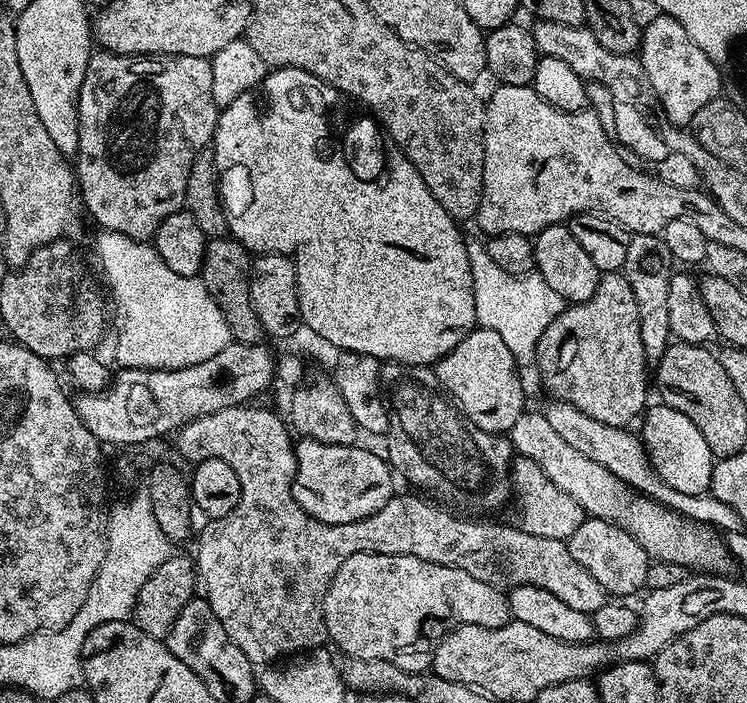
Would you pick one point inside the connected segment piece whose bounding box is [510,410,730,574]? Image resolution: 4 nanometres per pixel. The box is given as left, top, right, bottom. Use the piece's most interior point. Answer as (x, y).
(666, 536)

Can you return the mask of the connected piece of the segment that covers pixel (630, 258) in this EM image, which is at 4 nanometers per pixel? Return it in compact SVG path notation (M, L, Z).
M633 235L630 250L626 250L626 262L622 271L630 282L630 290L634 290L634 302L638 302L638 318L642 326L642 350L649 362L660 360L673 339L668 316L668 289L673 273L668 264L672 263L672 255L670 249L666 247L663 235Z

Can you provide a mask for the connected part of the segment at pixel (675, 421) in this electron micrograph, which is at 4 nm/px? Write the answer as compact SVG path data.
M663 402L654 404L643 413L638 428L638 435L644 441L653 470L660 475L662 482L666 482L666 486L674 486L678 494L707 493L712 487L714 457L710 446L706 446L706 438L702 438L698 426L694 426L694 422L690 422L682 410L674 410Z

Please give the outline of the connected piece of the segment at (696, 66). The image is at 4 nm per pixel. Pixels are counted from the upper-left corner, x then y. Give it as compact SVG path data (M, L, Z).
M656 14L649 24L643 25L640 34L638 58L654 86L656 96L667 123L672 126L691 125L692 119L710 101L721 95L721 69L682 30L682 26L672 16Z

